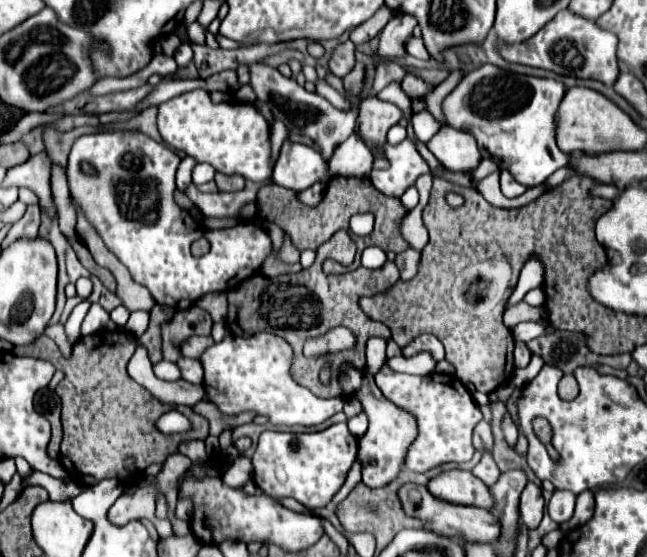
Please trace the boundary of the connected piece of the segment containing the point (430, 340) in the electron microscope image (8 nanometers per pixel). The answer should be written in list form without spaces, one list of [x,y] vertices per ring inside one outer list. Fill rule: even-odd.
[[[421,335],[419,339],[413,339],[407,347],[403,347],[403,355],[405,357],[413,357],[417,353],[429,353],[435,361],[441,361],[445,357],[443,353],[443,345],[435,335]]]

